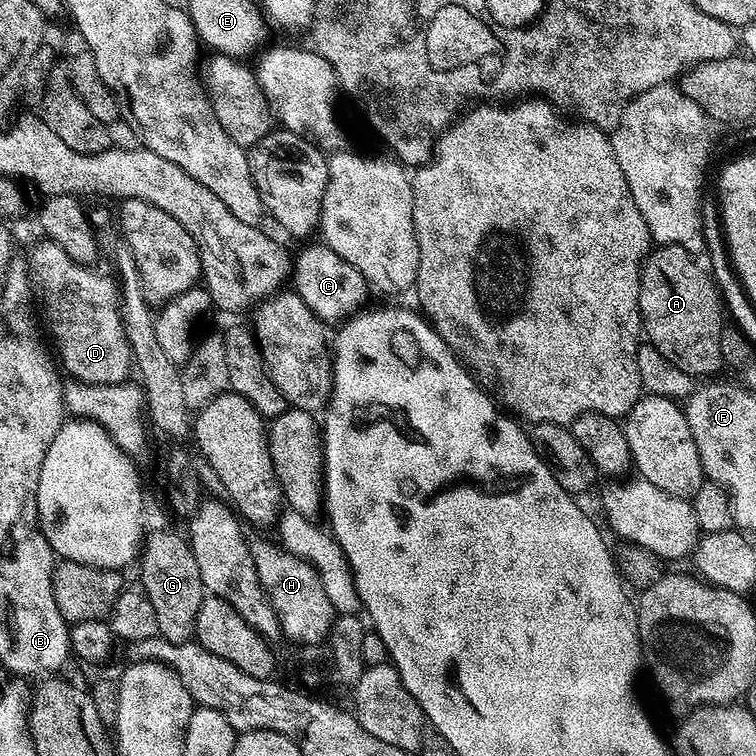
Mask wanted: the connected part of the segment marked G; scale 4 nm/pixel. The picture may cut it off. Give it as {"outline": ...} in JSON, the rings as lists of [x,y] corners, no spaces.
{"outline":[[[160,528],[145,535],[138,557],[140,568],[139,587],[150,598],[154,614],[158,614],[158,635],[175,644],[193,639],[196,635],[198,610],[206,595],[202,574],[198,574],[198,562],[194,562],[192,546],[183,535]]]}

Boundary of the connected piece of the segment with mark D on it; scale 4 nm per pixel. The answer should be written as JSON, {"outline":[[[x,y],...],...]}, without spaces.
{"outline":[[[40,238],[26,255],[34,300],[42,313],[47,335],[50,340],[52,335],[56,343],[55,351],[63,371],[68,371],[71,379],[87,384],[122,384],[129,379],[128,371],[131,373],[134,367],[122,315],[121,293],[112,276],[113,281],[96,270],[79,264],[62,246],[47,238]]]}

